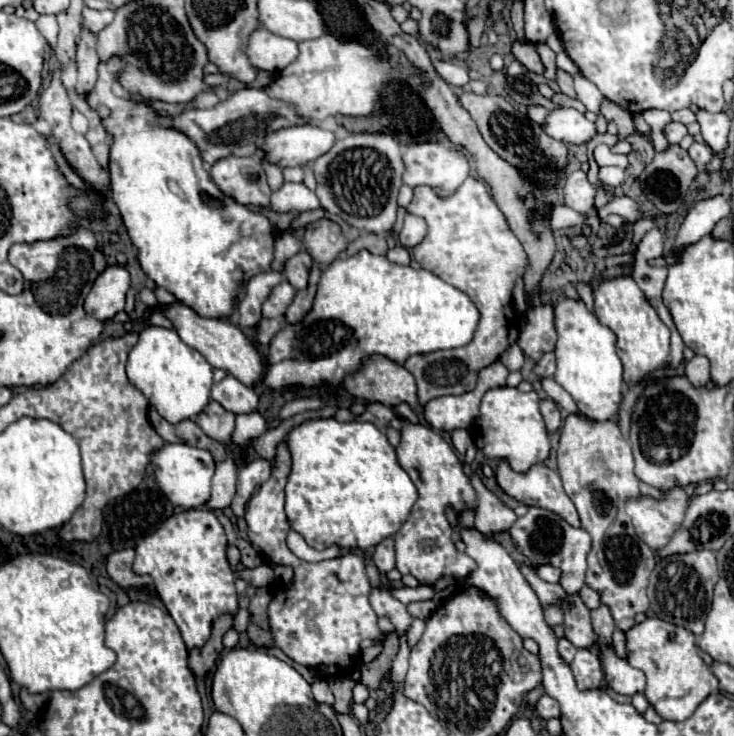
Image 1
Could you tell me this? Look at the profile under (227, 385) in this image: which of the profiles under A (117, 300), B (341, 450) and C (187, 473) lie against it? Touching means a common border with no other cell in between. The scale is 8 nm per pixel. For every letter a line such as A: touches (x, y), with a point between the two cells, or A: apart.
A: apart
B: apart
C: apart

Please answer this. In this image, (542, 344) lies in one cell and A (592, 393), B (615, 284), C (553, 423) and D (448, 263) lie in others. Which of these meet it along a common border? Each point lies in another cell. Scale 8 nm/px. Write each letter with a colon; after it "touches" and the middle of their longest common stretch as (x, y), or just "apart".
A: touches (554, 328)
B: apart
C: apart
D: touches (518, 334)

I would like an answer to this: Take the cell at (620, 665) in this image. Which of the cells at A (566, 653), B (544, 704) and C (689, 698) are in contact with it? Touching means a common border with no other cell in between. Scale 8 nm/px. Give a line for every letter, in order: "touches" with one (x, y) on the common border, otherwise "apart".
A: apart
B: apart
C: touches (638, 668)

